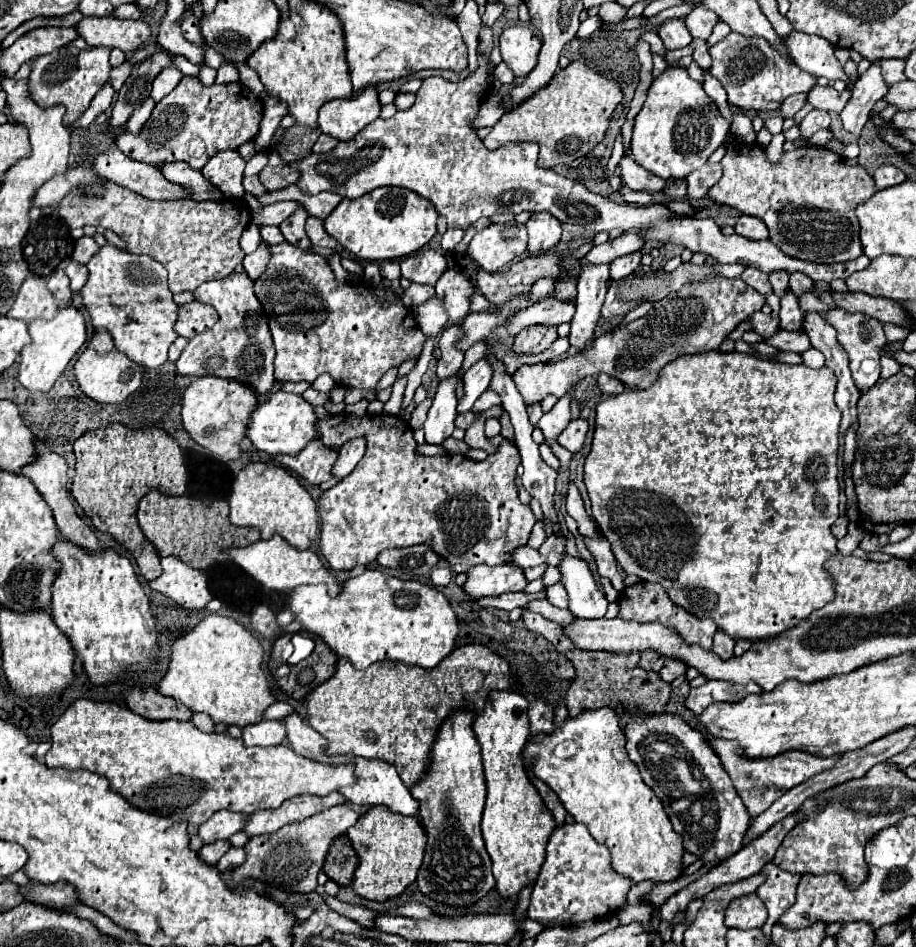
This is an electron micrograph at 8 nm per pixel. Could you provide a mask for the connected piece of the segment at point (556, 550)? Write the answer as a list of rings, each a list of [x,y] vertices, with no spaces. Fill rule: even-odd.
[[[550,535],[542,543],[542,547],[538,551],[546,557],[546,565],[558,565],[558,561],[562,559],[562,553],[564,553],[564,543],[566,543],[566,539],[560,539],[556,535]]]

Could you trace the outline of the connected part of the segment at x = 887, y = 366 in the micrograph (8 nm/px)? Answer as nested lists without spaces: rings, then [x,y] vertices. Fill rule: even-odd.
[[[882,355],[882,359],[880,359],[880,367],[882,367],[882,379],[886,379],[886,377],[892,377],[892,375],[896,375],[898,371],[900,371],[900,365],[896,363],[896,359],[894,357],[890,357],[890,355]]]

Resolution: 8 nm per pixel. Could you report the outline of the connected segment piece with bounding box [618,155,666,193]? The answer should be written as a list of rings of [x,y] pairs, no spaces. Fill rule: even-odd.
[[[622,157],[620,163],[620,179],[626,187],[634,189],[634,191],[662,191],[666,181],[662,181],[658,175],[646,171],[644,167],[640,167],[638,163],[634,163],[632,157]]]

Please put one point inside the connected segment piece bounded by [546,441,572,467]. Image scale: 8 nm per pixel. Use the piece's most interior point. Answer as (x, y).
(565, 457)

